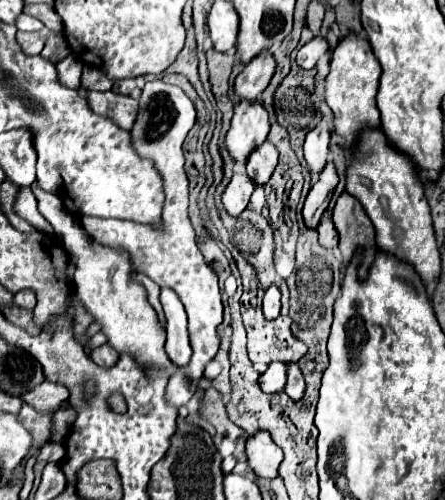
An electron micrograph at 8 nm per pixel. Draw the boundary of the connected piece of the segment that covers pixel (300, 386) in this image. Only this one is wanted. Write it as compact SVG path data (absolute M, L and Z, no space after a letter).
M287 363L287 385L285 385L285 393L297 401L303 397L305 391L305 381L301 375L301 369L297 363Z

